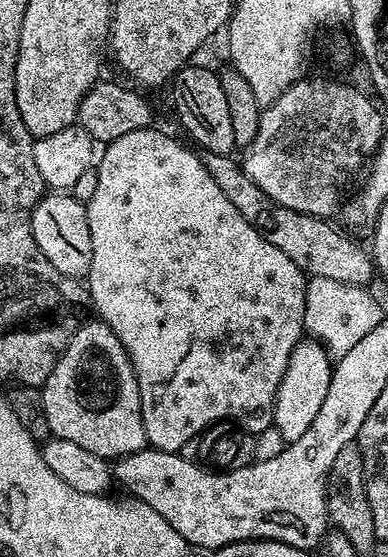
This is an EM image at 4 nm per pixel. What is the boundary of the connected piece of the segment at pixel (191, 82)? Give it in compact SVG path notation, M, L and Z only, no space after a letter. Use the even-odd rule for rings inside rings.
M186 64L177 71L173 86L173 106L181 126L198 142L202 151L211 154L234 153L235 131L231 128L231 116L223 93L218 71L208 70L205 66ZM177 82L177 83L176 83Z

